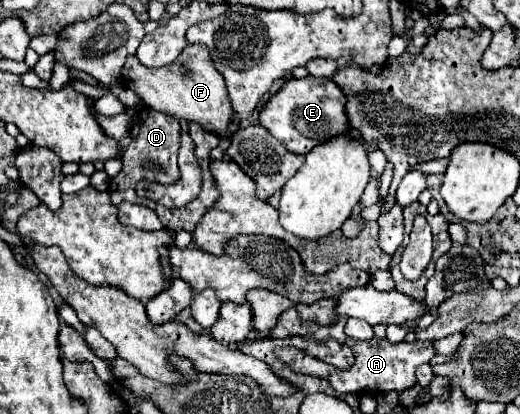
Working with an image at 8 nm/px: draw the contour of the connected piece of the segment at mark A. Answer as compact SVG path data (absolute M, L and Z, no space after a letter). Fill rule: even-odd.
M373 336L371 340L351 340L351 348L355 354L355 364L349 370L337 370L335 366L321 362L313 356L307 356L305 352L299 352L295 348L291 350L277 350L277 356L283 358L293 370L303 372L303 374L311 374L311 376L319 376L331 382L331 386L337 392L389 392L389 390L407 390L411 386L415 386L415 370L429 362L435 356L433 344L429 340L425 342L399 342L399 344L391 344L387 338L377 338Z

